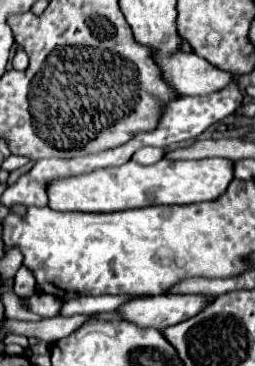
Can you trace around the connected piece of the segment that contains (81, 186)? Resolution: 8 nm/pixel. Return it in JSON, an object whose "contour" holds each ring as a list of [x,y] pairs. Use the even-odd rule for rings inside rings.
{"contour":[[[208,157],[198,161],[162,159],[154,165],[140,165],[136,161],[128,161],[120,167],[106,167],[86,175],[52,179],[46,185],[46,193],[48,205],[56,211],[112,213],[148,205],[192,205],[200,201],[214,201],[226,191],[232,177],[232,161],[224,157]]]}

